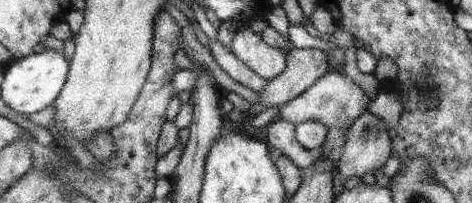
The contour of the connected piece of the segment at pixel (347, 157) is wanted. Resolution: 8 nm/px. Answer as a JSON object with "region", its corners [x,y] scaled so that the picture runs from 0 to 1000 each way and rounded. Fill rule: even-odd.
{"region":[[[769,547],[739,616],[714,842],[727,882],[790,857],[818,798],[824,754],[826,685],[814,606],[782,547]]]}

